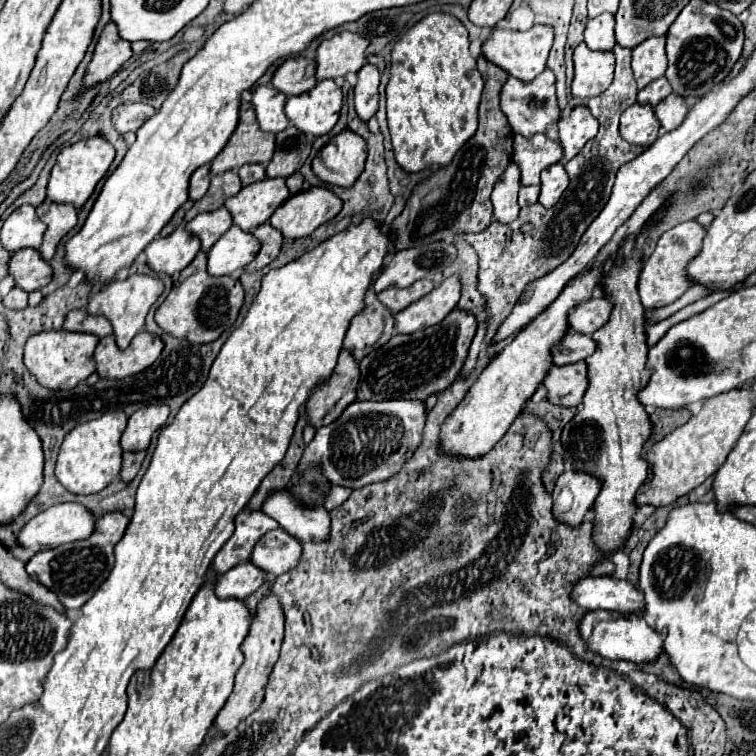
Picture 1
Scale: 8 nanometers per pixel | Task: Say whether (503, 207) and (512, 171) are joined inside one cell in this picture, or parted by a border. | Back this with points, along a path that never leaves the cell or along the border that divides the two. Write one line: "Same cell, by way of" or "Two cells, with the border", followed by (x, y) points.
Same cell, by way of (508, 189)

